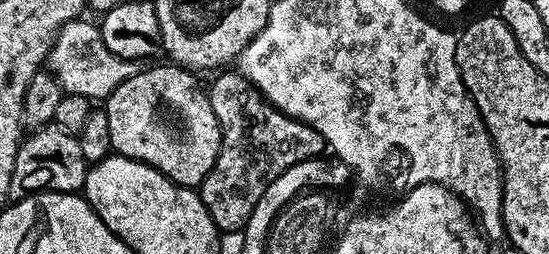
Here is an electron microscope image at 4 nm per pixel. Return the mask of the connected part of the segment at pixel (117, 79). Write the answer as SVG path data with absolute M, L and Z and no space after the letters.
M87 19L67 21L58 32L58 38L54 40L54 46L50 48L48 58L49 72L57 76L58 82L62 84L63 94L71 93L91 99L105 99L110 96L120 83L132 79L132 75L140 72L137 61L129 61L112 51L102 38L102 30L97 24L94 25Z

